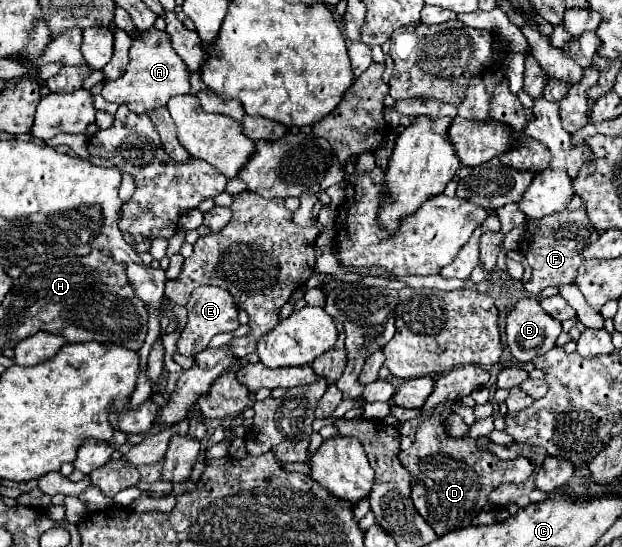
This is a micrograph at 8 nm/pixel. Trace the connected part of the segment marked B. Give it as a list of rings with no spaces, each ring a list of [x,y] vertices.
[[[536,298],[518,300],[506,318],[510,352],[522,364],[548,352],[560,332],[562,324],[558,320],[552,320],[552,316],[540,308],[540,302]]]

